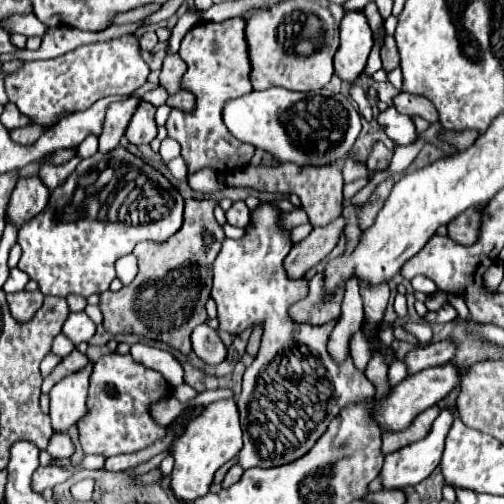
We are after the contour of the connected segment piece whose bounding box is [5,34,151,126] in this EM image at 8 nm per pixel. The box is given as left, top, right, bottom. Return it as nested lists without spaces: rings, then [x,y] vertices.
[[[133,34],[109,40],[79,46],[63,56],[51,60],[33,60],[25,62],[25,66],[5,78],[5,92],[17,108],[31,116],[35,122],[51,126],[55,124],[67,110],[87,110],[95,100],[113,94],[131,94],[141,88],[151,70],[139,54],[139,42]]]

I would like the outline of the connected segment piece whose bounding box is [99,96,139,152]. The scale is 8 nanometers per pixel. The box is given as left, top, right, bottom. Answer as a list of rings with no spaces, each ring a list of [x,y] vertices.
[[[129,96],[127,100],[121,102],[111,102],[103,120],[101,136],[99,136],[99,150],[101,152],[111,152],[115,146],[119,146],[119,138],[125,134],[125,128],[131,120],[133,110],[137,108],[139,98]]]

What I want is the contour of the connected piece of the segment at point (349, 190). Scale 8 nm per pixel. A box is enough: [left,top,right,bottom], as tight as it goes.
[343,178,369,207]

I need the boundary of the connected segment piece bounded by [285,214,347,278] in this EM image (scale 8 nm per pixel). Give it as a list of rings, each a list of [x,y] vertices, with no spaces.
[[[341,214],[335,220],[331,220],[327,226],[315,228],[305,240],[297,242],[289,256],[285,258],[285,270],[293,274],[293,278],[303,276],[309,268],[317,266],[335,246],[339,236],[343,234],[347,226],[347,218]]]

